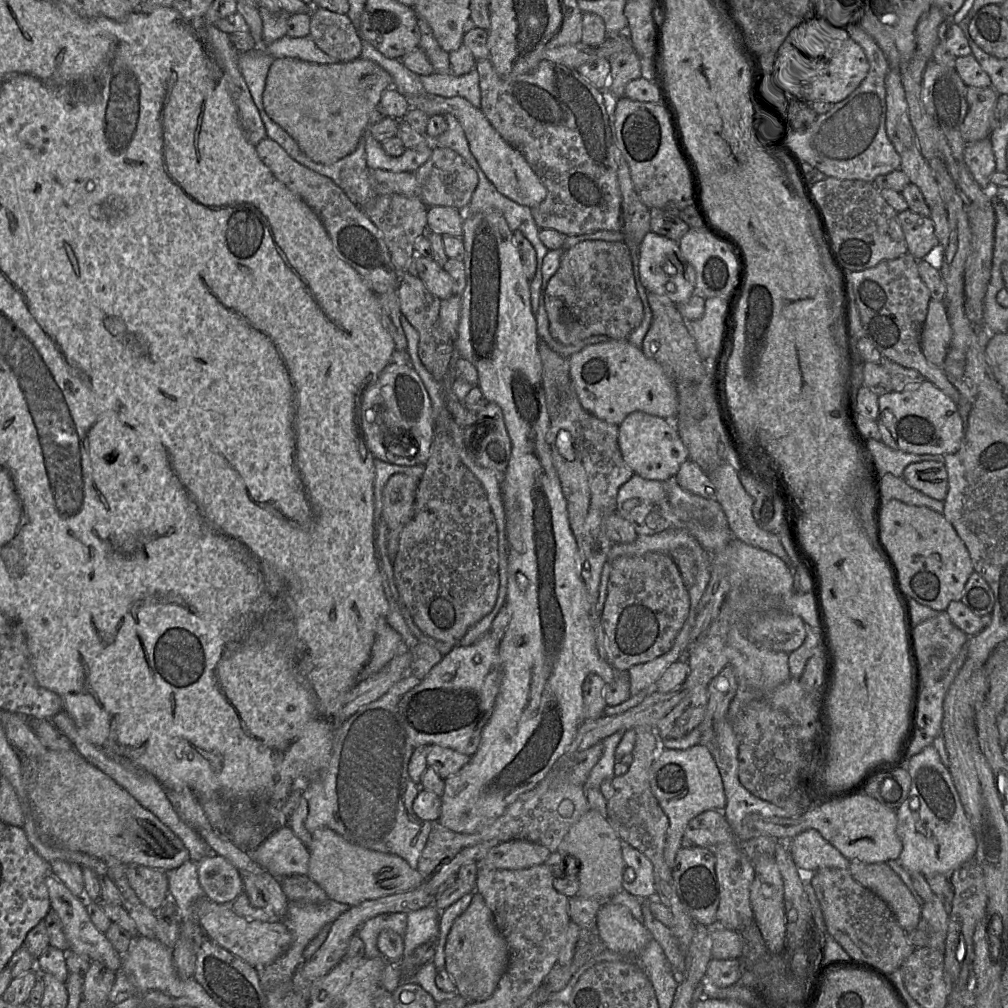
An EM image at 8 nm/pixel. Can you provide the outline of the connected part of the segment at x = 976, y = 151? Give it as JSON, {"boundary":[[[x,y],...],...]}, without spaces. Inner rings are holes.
{"boundary":[[[990,137],[966,145],[964,160],[975,181],[986,190],[990,189],[989,178],[995,172],[996,161]]]}

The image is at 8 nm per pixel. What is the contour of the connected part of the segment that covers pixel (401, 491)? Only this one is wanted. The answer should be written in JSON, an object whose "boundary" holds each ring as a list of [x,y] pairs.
{"boundary":[[[396,473],[382,491],[382,518],[388,526],[387,551],[392,563],[399,548],[400,534],[413,517],[418,481],[410,475]]]}

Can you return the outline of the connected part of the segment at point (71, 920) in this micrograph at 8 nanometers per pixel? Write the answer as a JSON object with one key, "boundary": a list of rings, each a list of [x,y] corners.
{"boundary":[[[52,874],[46,877],[45,883],[49,893],[51,909],[58,914],[62,923],[63,933],[69,946],[68,952],[86,956],[91,962],[101,962],[115,972],[120,971],[122,969],[124,956],[114,949],[105,937],[105,934],[100,932],[93,924],[86,911],[85,902],[75,897],[63,883]]]}

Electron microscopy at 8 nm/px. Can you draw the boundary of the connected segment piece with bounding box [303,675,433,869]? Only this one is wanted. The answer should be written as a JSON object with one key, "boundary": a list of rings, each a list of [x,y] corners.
{"boundary":[[[414,675],[394,684],[375,701],[360,707],[336,730],[330,761],[325,770],[312,779],[303,796],[308,801],[306,829],[311,834],[320,828],[329,828],[352,844],[363,848],[397,855],[411,868],[418,869],[420,855],[426,846],[433,822],[420,819],[413,811],[413,801],[421,790],[409,775],[408,765],[414,747],[404,729],[398,709],[401,698],[422,682]]]}

